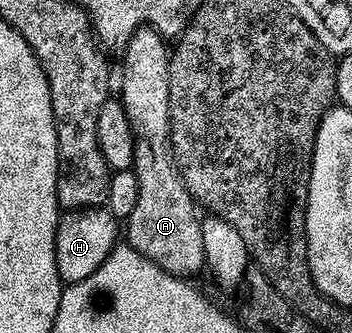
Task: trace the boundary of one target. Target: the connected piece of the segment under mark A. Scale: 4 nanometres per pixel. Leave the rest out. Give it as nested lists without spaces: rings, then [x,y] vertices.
[[[139,28],[129,38],[126,48],[122,49],[123,56],[123,96],[121,103],[129,118],[129,126],[135,135],[135,162],[133,171],[137,178],[137,206],[133,206],[133,214],[125,221],[125,240],[137,254],[141,254],[149,262],[157,265],[162,272],[170,276],[191,278],[194,272],[203,272],[205,261],[205,246],[203,245],[203,226],[197,219],[197,205],[187,193],[183,178],[175,161],[171,159],[169,145],[171,143],[171,119],[169,118],[169,66],[171,53],[168,41],[151,28]]]

